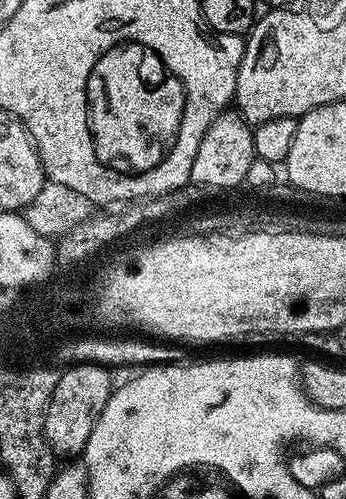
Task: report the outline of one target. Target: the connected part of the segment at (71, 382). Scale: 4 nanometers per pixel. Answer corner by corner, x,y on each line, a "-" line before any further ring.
79,363
60,372
53,399
45,410
45,440
58,456
80,456
84,452
97,415
103,413
103,405
107,405
115,390
114,376
112,379
109,375
110,368
96,367
94,363

